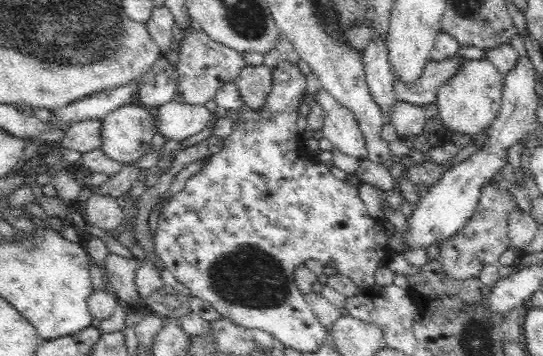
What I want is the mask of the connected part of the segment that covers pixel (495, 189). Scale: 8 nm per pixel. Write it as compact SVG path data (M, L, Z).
M493 182L483 187L478 201L475 213L464 222L462 229L452 237L444 238L438 245L437 261L440 272L452 280L478 279L482 269L497 264L509 248L507 219L514 209L519 209L516 197Z

